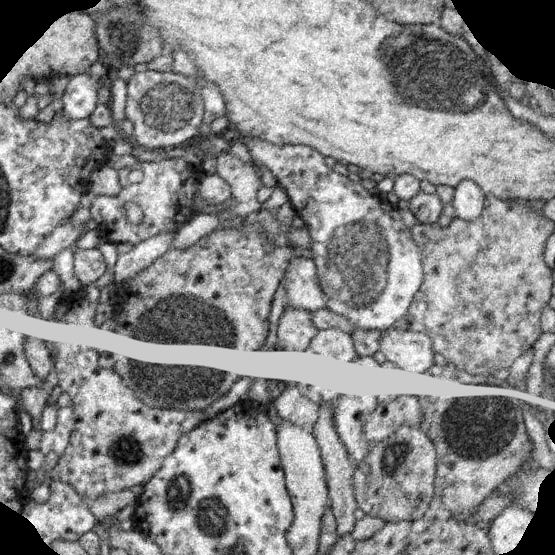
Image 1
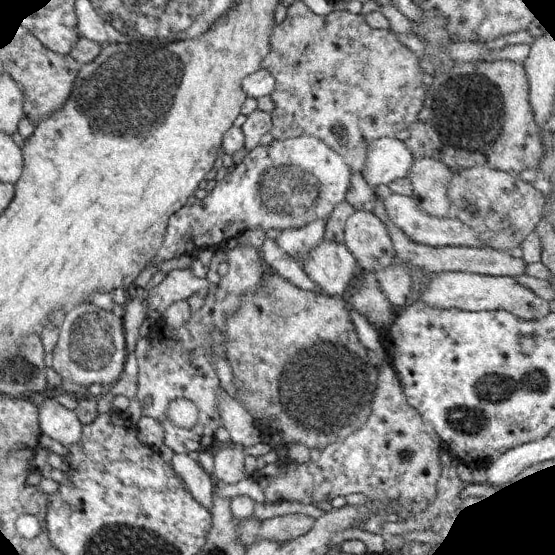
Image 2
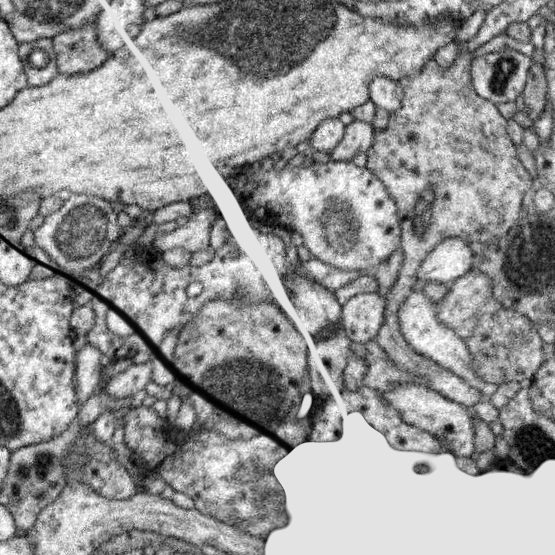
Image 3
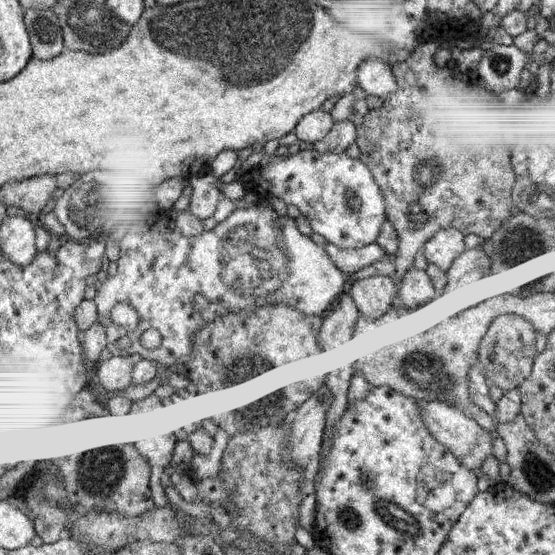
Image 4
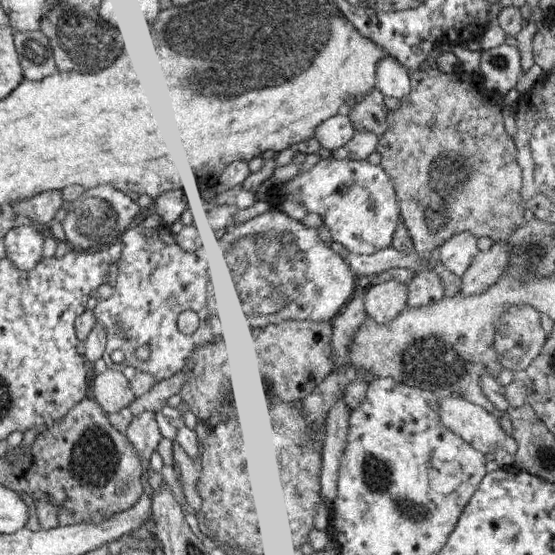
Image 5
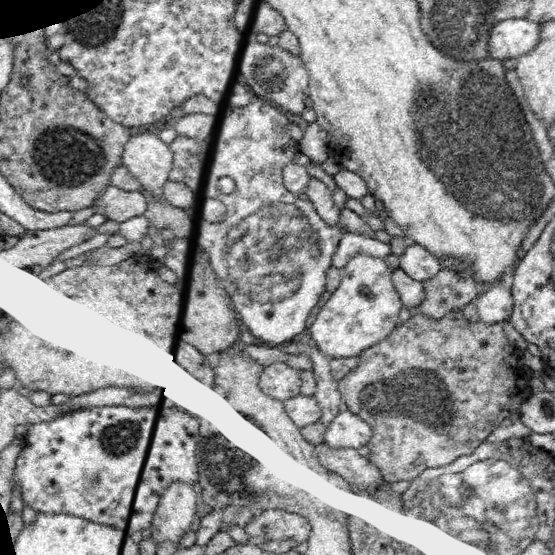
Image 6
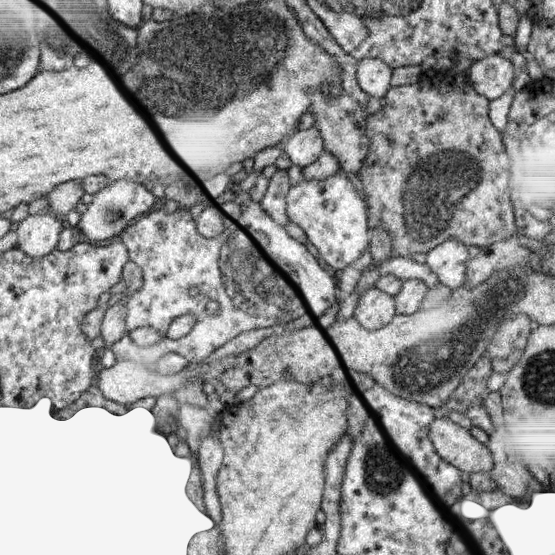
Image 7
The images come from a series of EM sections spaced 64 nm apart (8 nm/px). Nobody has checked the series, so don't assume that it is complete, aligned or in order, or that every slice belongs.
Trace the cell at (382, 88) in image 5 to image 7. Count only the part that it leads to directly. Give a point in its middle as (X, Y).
(374, 75)

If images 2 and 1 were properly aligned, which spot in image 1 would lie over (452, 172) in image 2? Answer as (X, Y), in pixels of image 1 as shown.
(420, 429)

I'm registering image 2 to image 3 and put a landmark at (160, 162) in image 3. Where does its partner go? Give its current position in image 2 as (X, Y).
(116, 239)

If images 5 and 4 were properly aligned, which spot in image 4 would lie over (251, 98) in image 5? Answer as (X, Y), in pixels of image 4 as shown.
(236, 96)

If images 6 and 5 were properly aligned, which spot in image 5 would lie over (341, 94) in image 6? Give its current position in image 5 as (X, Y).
(136, 163)

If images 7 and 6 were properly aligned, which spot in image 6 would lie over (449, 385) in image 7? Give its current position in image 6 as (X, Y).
(224, 495)

